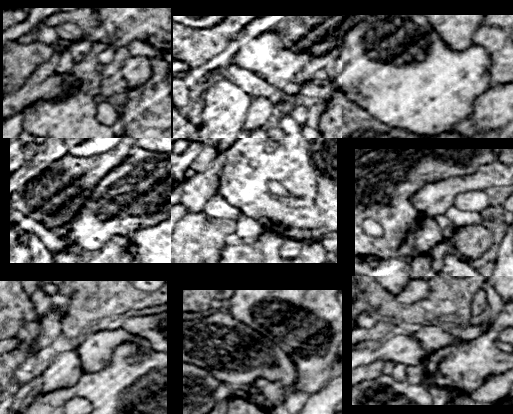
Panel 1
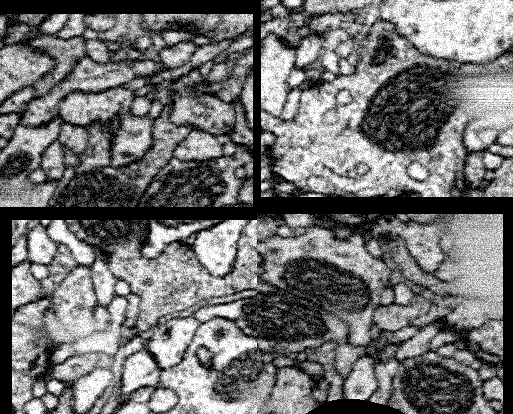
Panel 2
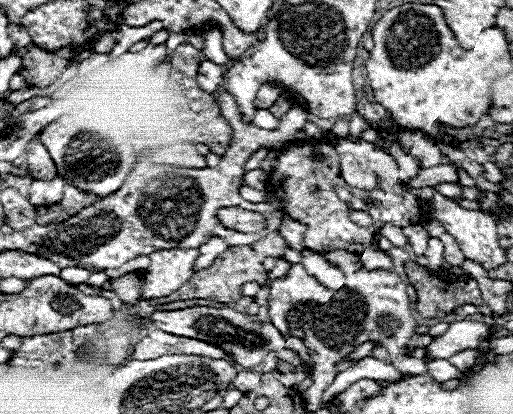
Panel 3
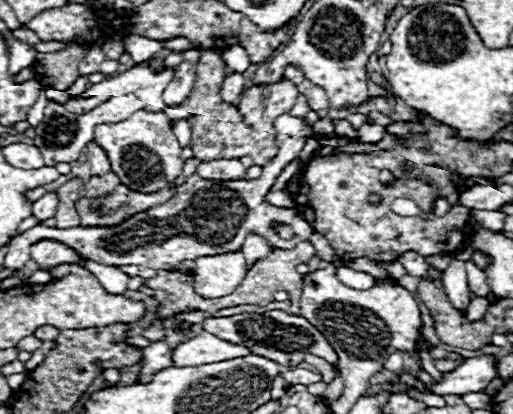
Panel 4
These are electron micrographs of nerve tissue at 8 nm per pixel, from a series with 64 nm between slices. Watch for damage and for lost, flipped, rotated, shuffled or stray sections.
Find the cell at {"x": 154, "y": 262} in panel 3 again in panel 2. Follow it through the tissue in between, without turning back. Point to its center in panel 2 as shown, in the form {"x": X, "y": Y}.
{"x": 217, "y": 248}

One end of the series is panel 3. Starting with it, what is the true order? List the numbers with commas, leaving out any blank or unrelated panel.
3, 4, 1, 2

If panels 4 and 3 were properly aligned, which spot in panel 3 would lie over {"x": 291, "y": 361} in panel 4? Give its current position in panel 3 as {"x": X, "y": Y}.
{"x": 251, "y": 366}

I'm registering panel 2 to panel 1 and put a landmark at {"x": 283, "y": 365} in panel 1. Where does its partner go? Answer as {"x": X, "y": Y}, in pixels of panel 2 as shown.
{"x": 325, "y": 328}

